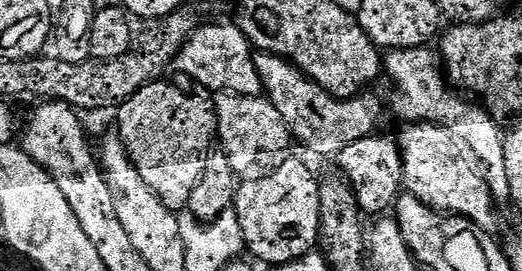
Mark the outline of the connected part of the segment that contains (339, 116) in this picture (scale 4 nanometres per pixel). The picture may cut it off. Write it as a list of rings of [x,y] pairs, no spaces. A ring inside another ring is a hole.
[[[254,54],[253,65],[257,69],[258,78],[261,79],[264,94],[271,101],[271,105],[275,105],[275,109],[279,109],[279,117],[283,117],[283,121],[289,127],[290,136],[296,142],[298,139],[303,146],[310,147],[315,154],[335,157],[345,146],[351,145],[352,142],[359,141],[361,138],[372,136],[378,130],[376,127],[377,122],[381,119],[381,103],[369,95],[370,93],[352,99],[337,99],[313,80],[306,78],[289,60],[281,59],[278,55]]]

